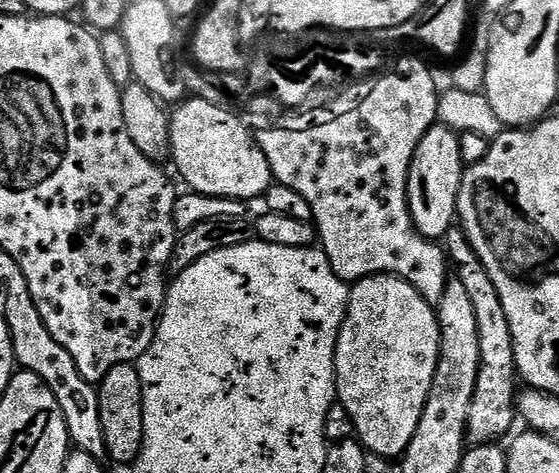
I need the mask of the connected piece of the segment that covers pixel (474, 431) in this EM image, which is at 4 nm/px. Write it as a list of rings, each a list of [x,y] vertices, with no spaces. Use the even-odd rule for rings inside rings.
[[[456,225],[445,236],[445,250],[450,266],[457,270],[461,285],[469,292],[469,301],[473,301],[473,313],[477,316],[477,337],[481,345],[481,365],[477,373],[477,389],[473,393],[473,405],[467,422],[467,442],[471,445],[480,443],[498,444],[502,435],[512,434],[511,426],[517,423],[517,372],[513,337],[509,329],[509,317],[501,305],[501,297],[493,286],[493,277],[485,273],[481,257],[469,245],[462,227]]]

